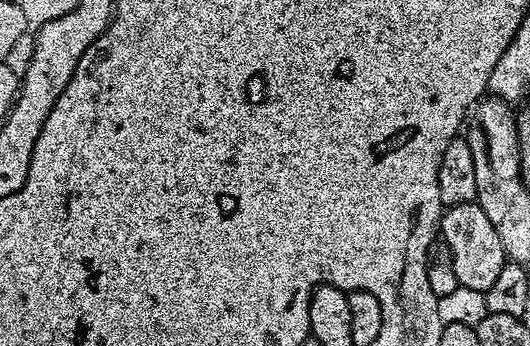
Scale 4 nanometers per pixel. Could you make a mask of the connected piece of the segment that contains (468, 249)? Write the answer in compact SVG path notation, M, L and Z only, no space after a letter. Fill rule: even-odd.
M475 202L445 207L444 215L440 217L439 235L443 247L450 250L450 258L454 262L454 278L458 278L460 287L482 293L490 290L506 263L506 257L498 233L490 218L486 218L486 210L482 210Z

